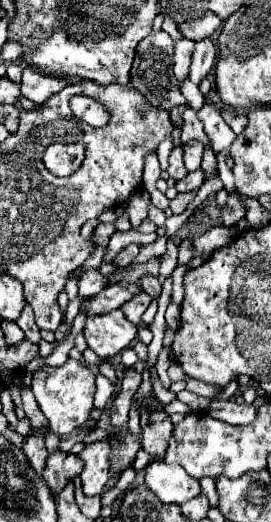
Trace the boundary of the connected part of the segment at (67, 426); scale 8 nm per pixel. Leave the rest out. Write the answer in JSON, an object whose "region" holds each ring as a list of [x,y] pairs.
{"region":[[[69,360],[59,368],[45,366],[33,374],[31,386],[41,412],[49,420],[51,432],[55,432],[57,436],[67,436],[89,420],[93,408],[93,396],[95,396],[95,374],[91,374],[91,370],[81,366],[79,362]]]}

